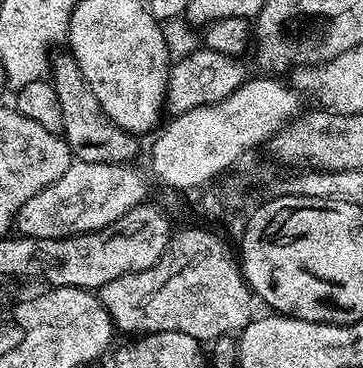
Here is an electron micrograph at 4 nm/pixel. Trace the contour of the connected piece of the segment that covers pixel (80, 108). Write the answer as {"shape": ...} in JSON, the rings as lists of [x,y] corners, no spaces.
{"shape":[[[63,49],[50,56],[49,77],[60,99],[62,136],[67,140],[72,156],[80,163],[131,163],[139,151],[140,140],[117,126],[105,109],[101,109],[97,93],[89,89],[89,81],[85,81],[85,73],[81,73],[70,50]]]}

